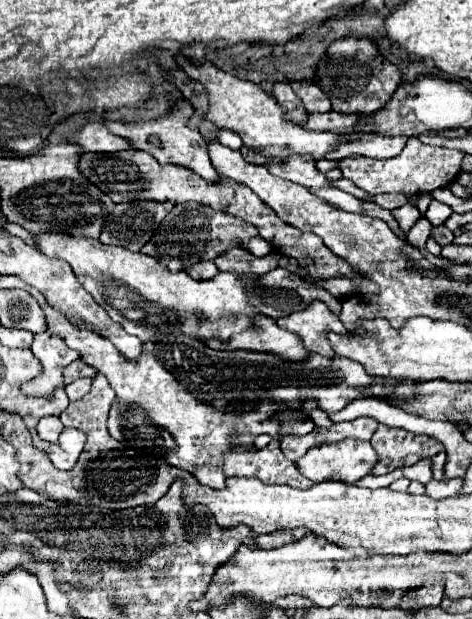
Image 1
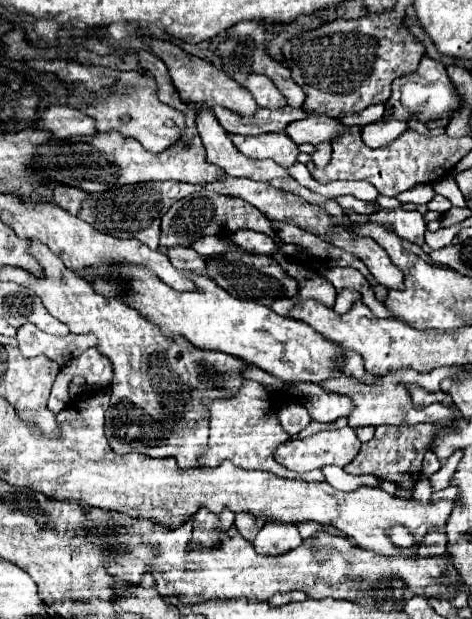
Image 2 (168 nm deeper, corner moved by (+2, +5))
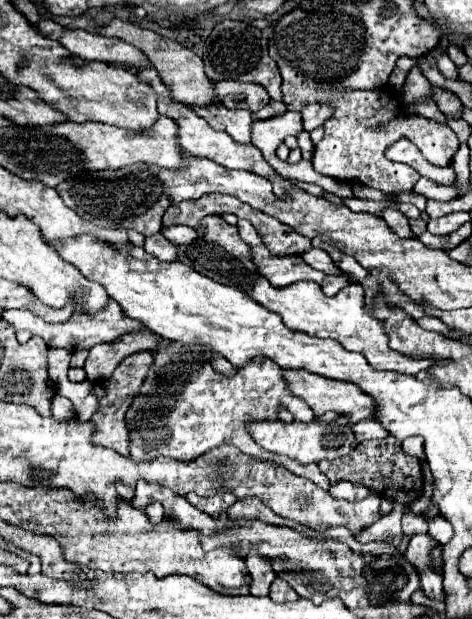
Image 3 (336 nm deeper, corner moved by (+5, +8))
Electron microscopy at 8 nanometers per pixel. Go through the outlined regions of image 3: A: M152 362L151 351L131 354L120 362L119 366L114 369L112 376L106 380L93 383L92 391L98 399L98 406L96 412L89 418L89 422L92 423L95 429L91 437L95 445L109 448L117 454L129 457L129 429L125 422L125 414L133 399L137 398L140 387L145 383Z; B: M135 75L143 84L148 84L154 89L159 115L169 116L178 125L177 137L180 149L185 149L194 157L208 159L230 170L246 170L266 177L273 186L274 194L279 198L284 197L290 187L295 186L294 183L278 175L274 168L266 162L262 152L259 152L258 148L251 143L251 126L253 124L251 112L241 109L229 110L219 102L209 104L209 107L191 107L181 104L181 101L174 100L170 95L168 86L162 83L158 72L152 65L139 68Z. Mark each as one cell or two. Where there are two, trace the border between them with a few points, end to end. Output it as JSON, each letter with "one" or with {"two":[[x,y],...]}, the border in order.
{"A":"one","B":{"two":[[193,107],[193,110],[211,127],[224,130],[240,143],[250,143]]}}

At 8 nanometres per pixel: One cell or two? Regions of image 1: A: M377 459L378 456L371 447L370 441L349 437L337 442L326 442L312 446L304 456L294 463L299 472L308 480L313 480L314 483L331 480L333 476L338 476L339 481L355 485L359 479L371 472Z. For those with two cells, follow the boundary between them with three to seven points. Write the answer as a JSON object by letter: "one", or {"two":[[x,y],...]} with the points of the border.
{"A":"one"}

